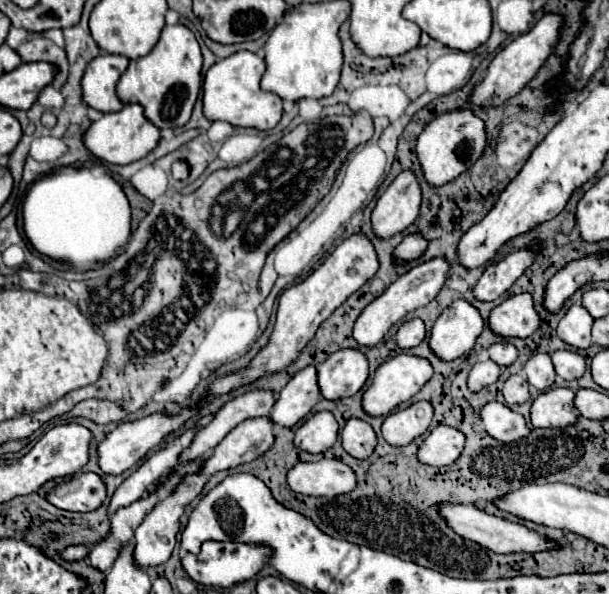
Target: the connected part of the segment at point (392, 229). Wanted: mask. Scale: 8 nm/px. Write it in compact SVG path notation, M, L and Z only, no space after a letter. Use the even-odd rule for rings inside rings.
M401 171L373 209L371 221L375 233L385 239L405 231L419 217L421 197L423 195L415 173Z

